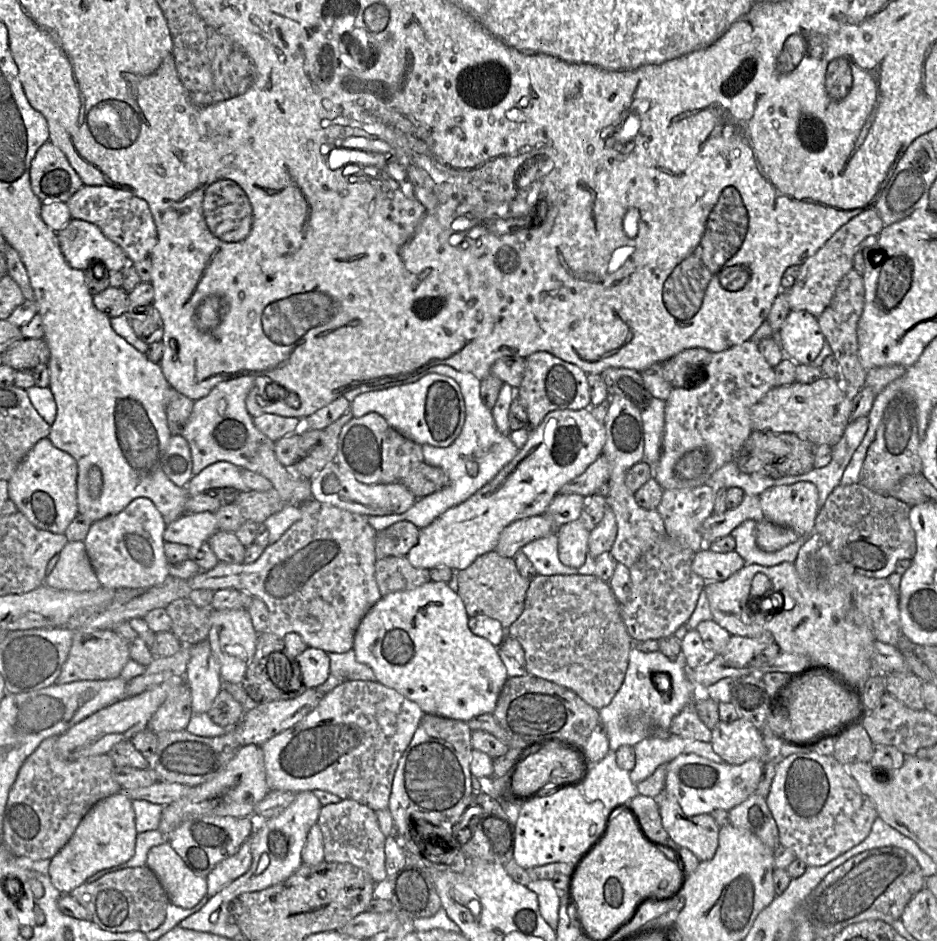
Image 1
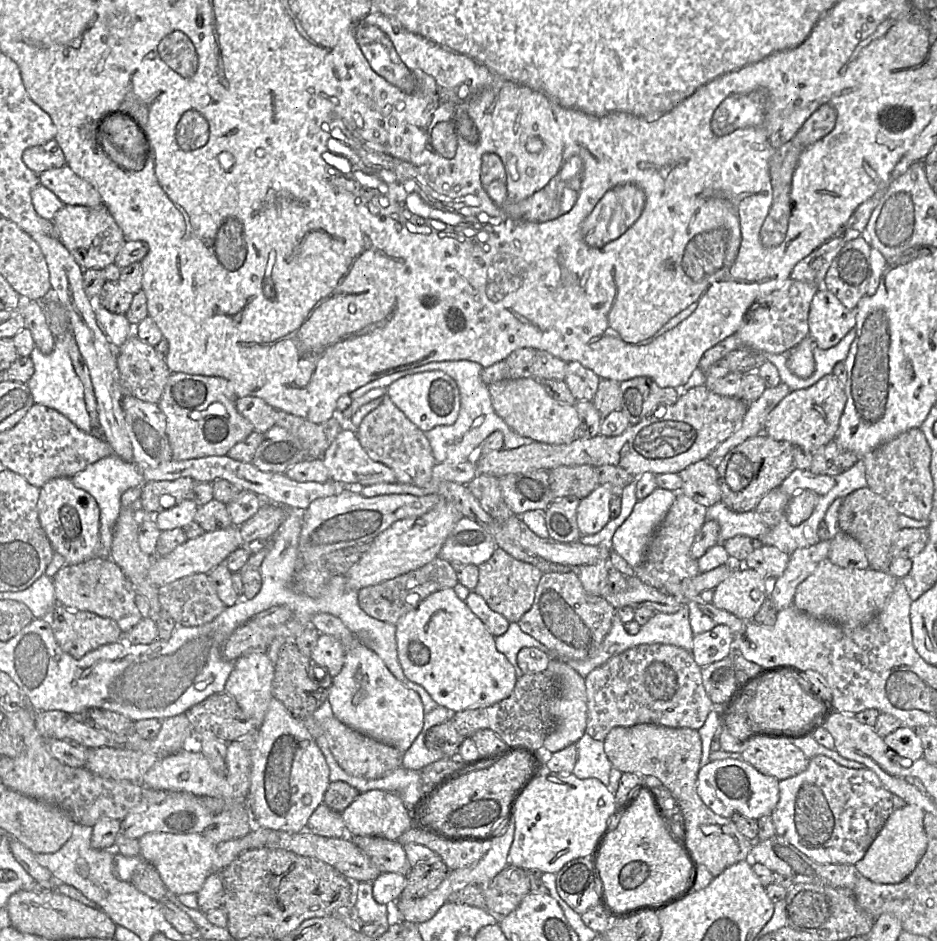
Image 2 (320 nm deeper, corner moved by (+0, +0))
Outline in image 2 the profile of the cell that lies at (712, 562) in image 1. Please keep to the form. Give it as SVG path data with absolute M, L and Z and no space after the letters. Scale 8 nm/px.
M770 545L754 550L742 562L749 569L757 570L769 580L776 580L785 571L790 555Z

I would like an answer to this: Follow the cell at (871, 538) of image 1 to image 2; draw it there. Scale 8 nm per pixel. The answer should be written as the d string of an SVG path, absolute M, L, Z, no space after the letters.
M841 530L830 539L828 559L843 568L869 568L869 562L861 544Z

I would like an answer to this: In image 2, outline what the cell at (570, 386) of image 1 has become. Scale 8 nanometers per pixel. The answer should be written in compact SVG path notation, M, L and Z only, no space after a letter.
M567 362L564 382L577 401L592 401L601 378L579 362Z

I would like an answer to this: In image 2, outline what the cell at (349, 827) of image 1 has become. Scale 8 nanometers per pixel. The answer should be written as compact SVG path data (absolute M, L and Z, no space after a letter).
M351 836L351 841L372 860L381 873L406 876L411 870L404 846L397 841L366 836Z

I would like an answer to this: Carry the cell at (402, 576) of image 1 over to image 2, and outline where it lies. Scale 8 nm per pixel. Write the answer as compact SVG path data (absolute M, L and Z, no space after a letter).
M437 557L416 570L381 584L359 590L358 603L361 609L370 617L396 625L401 618L415 610L431 594L444 589L453 589L457 584L457 575L451 563Z

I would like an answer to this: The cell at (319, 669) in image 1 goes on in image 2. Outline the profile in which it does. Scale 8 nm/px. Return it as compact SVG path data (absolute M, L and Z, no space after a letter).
M320 634L309 657L313 664L323 667L334 678L344 666L345 646L332 636Z

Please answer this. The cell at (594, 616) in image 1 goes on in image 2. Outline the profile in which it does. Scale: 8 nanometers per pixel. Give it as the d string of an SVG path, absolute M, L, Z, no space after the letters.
M576 569L567 573L544 573L537 585L531 608L521 617L518 625L521 630L535 638L547 648L550 658L567 660L583 660L599 648L605 636L610 631L612 618L616 609L603 597L590 595L583 588Z

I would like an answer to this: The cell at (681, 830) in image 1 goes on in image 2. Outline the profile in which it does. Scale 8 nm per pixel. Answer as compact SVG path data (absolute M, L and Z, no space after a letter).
M643 723L614 727L603 741L612 767L622 773L655 776L672 793L682 812L686 844L698 865L704 865L716 877L740 861L751 860L753 841L739 832L731 818L715 814L697 793L697 776L702 755L698 730Z

